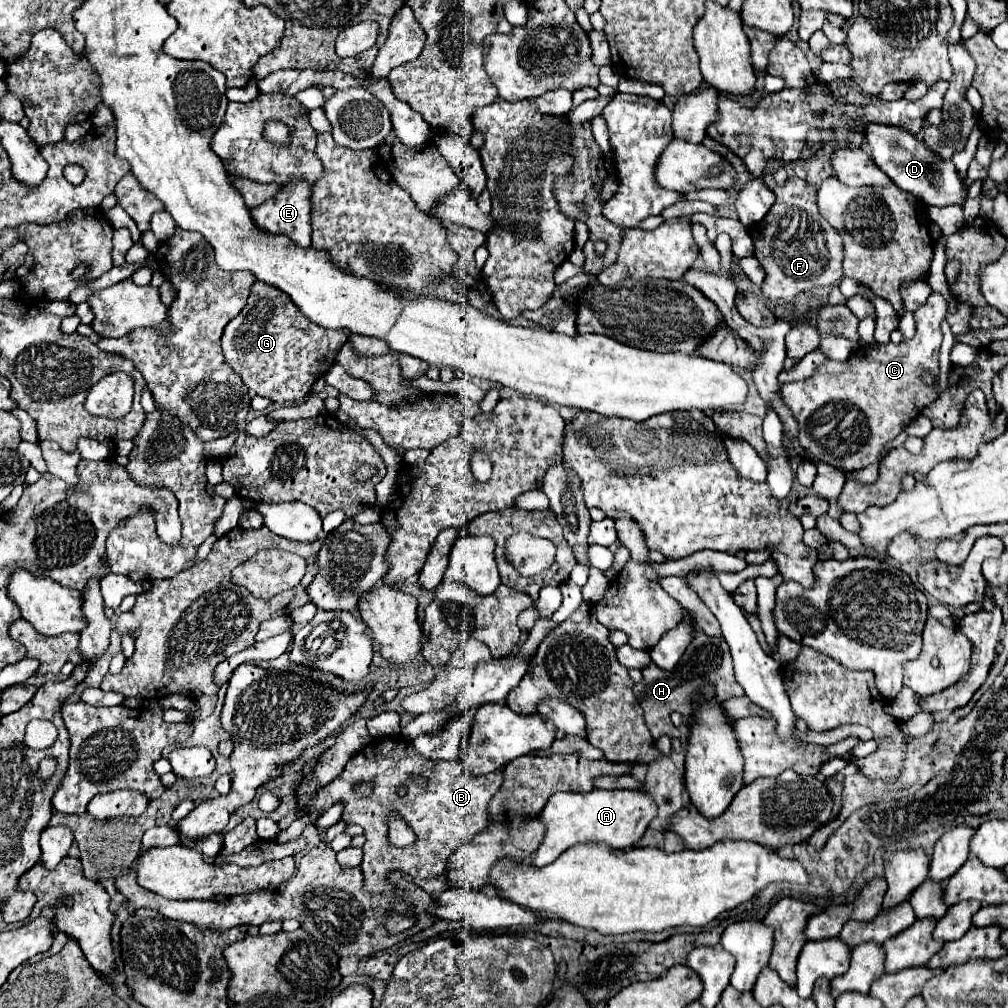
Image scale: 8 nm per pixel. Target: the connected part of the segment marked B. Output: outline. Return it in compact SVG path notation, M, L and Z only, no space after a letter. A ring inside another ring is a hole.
M383 738L371 740L361 752L357 752L351 762L345 766L341 776L337 776L331 784L317 792L317 800L311 806L311 812L325 812L335 802L345 802L347 808L343 812L343 820L349 824L359 824L365 828L367 842L363 846L363 864L361 870L365 874L365 882L377 882L379 878L387 878L389 872L399 870L411 878L439 878L449 870L449 856L455 848L467 844L475 832L481 832L489 824L489 800L495 796L497 788L503 784L503 768L499 772L491 772L487 776L471 776L459 760L443 762L443 760L427 760L419 756L411 742L403 738ZM413 774L427 780L427 784L411 782L409 794L399 798L395 790L409 780ZM355 784L373 784L373 792L369 796L355 794ZM387 812L399 812L405 818L405 824L411 826L417 840L407 848L395 848L387 840Z

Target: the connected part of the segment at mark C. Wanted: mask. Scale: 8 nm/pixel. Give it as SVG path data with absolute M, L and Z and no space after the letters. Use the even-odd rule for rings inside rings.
M933 292L933 294L927 298L927 302L923 304L923 308L919 308L919 310L915 312L917 334L915 334L913 340L903 340L901 344L881 344L881 346L877 346L877 348L875 348L875 346L857 346L855 356L851 356L851 360L845 360L843 364L839 364L839 362L827 362L827 364L821 366L809 380L785 384L785 386L781 388L781 392L783 392L785 402L789 404L789 408L793 410L795 418L797 418L797 422L799 422L799 442L801 442L801 446L807 448L817 460L823 460L823 462L827 462L827 464L831 464L831 466L835 466L835 468L841 468L841 470L861 470L861 468L877 462L879 456L881 456L881 450L885 448L885 444L891 442L895 436L899 436L899 434L905 430L905 426L907 426L925 406L933 404L933 402L939 398L939 384L937 384L937 380L939 380L939 346L941 346L941 340L943 340L941 322L945 320L945 316L947 316L947 302L945 302L945 298L943 298L941 294L935 294L935 292ZM923 372L935 372L933 384L925 384L925 382L923 382Z

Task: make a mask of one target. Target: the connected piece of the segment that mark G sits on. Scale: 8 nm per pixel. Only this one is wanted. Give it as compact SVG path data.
M257 280L251 286L251 294L247 298L245 308L225 326L221 348L227 364L243 378L243 382L253 394L269 398L271 402L301 402L311 392L315 380L325 376L335 364L335 356L339 348L347 342L347 338L349 332L327 332L325 328L313 322L309 322L307 330L303 332L303 314L295 308L295 304L291 304L287 294Z

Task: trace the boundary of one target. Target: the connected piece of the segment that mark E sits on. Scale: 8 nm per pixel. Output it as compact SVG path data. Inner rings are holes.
M293 180L289 184L283 184L271 200L265 200L263 204L259 204L251 210L255 224L263 232L285 234L295 244L309 246L311 244L311 188L313 188L313 184L307 180Z

